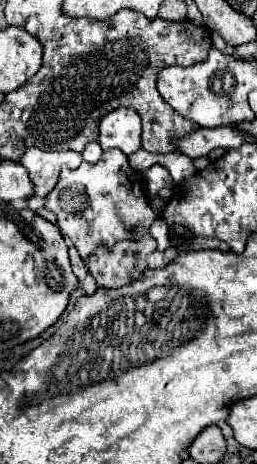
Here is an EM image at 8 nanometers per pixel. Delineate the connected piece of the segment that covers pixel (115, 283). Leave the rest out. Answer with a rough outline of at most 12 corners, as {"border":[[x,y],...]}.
{"border":[[142,227],[136,241],[96,247],[88,259],[98,287],[116,289],[142,277],[156,251]]}

